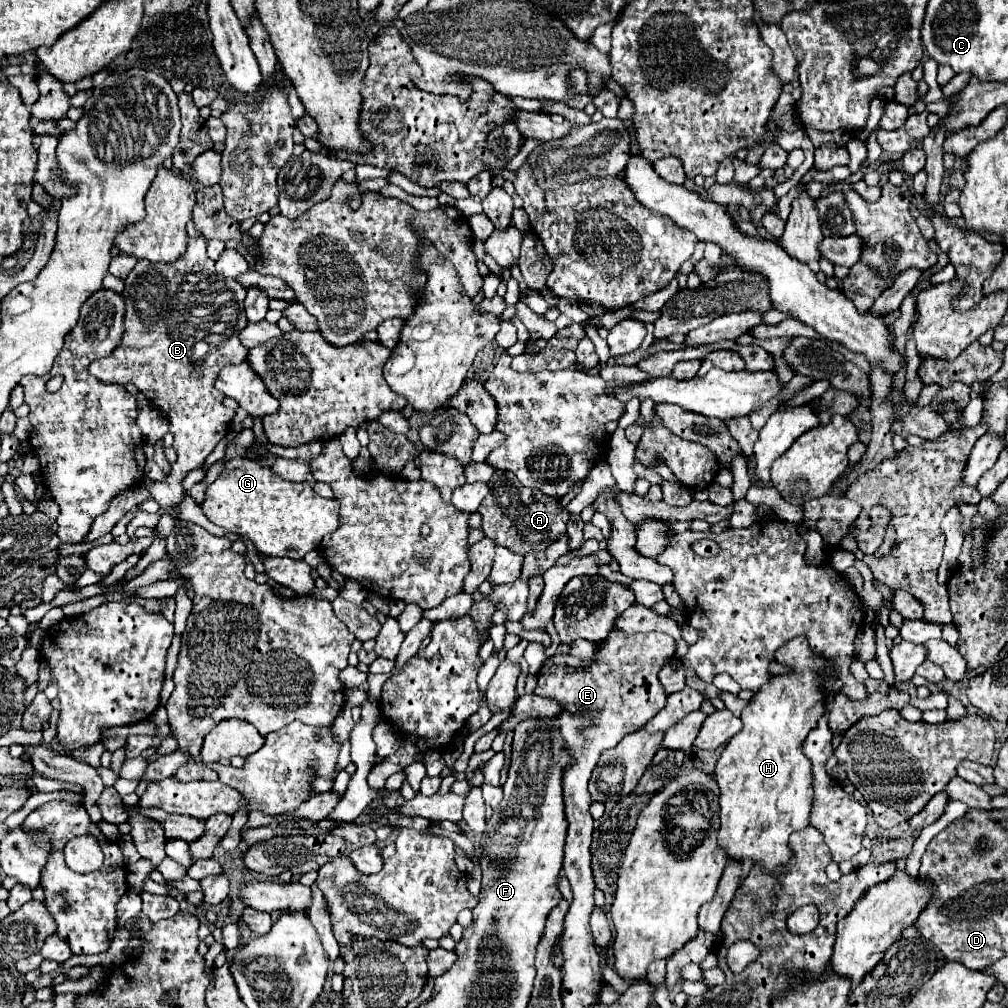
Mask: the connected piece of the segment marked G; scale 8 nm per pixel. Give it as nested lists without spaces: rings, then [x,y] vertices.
[[[241,457],[231,459],[207,487],[201,509],[211,523],[251,539],[257,551],[269,557],[303,559],[307,551],[317,549],[321,539],[339,525],[335,499],[323,499],[309,483],[289,483],[271,467]]]

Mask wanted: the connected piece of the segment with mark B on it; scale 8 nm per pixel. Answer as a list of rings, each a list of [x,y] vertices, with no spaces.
[[[203,237],[189,239],[183,257],[173,263],[151,263],[147,259],[141,259],[127,275],[125,291],[121,293],[127,305],[125,335],[121,339],[121,345],[109,357],[95,361],[89,369],[89,373],[99,377],[103,383],[137,385],[137,389],[151,401],[151,405],[155,405],[169,419],[169,431],[175,437],[173,445],[177,451],[177,463],[173,465],[169,479],[161,483],[145,483],[153,499],[159,503],[159,509],[175,507],[179,501],[183,501],[185,489],[181,483],[185,475],[203,465],[215,445],[225,437],[227,427],[235,417],[235,411],[223,405],[225,397],[213,387],[213,379],[217,379],[217,373],[225,365],[239,365],[247,357],[247,349],[239,343],[239,333],[247,325],[247,317],[243,311],[245,293],[247,291],[235,279],[217,275],[215,263],[207,257],[207,243]]]

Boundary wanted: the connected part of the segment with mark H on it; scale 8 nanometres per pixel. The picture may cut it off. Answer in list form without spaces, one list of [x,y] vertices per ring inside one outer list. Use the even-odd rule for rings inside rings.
[[[795,637],[787,643],[783,643],[777,653],[775,661],[783,663],[791,669],[787,675],[771,677],[769,683],[765,683],[753,699],[747,703],[747,707],[741,713],[743,729],[737,733],[727,747],[723,749],[717,767],[715,777],[721,787],[719,797],[719,817],[721,817],[721,829],[719,829],[719,845],[725,849],[725,853],[735,861],[751,859],[755,865],[761,865],[767,871],[775,871],[777,867],[785,869],[791,861],[791,849],[789,849],[789,835],[795,831],[801,831],[809,825],[809,811],[811,811],[811,765],[809,759],[803,755],[803,741],[809,735],[811,729],[819,723],[819,719],[827,713],[827,689],[825,681],[819,677],[837,677],[833,671],[833,663],[817,653],[811,651],[807,637]]]

